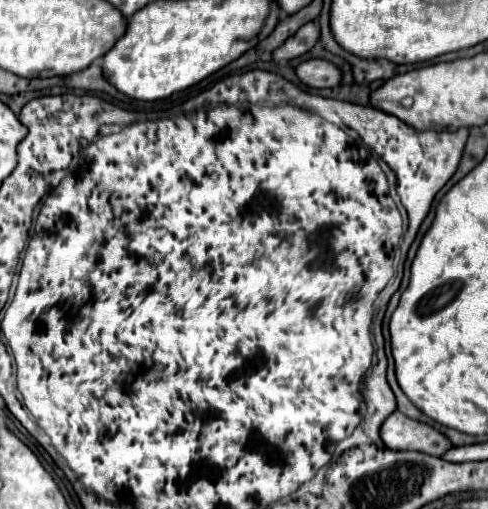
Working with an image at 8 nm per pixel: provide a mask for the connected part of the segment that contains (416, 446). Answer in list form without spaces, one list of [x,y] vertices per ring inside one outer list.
[[[398,410],[382,424],[380,436],[392,450],[418,450],[432,456],[442,456],[452,448],[452,442],[436,428],[412,420]]]

